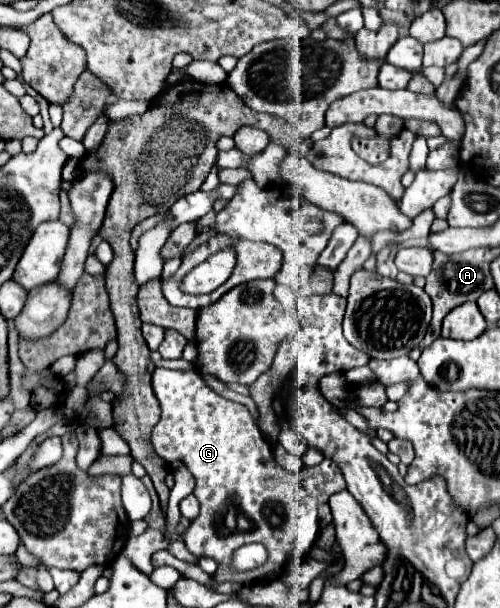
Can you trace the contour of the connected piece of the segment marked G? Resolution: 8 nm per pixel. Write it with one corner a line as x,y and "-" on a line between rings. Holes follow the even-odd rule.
156,368
152,372
152,390
160,402
162,422
152,428
152,446
156,454
166,460
168,464
180,462
184,464
190,474
196,478
194,496
200,502
200,514
190,522
186,532
180,536
184,546
196,556
214,558
220,568
216,576
220,580
234,580
240,584
254,584
278,578
286,566
286,562
298,560
308,554
314,540
318,538
320,522
318,522
318,504
328,502
328,498
336,492
346,488
342,474
338,474
338,466
332,460
322,460
320,466
314,466
306,472
292,474
274,462
270,444
264,440
262,432
254,424
250,412
236,402
230,402
210,390
204,378
196,372
182,372
182,370
164,370
-
260,542
268,550
268,562
262,568
250,572
230,572
230,556
242,544

